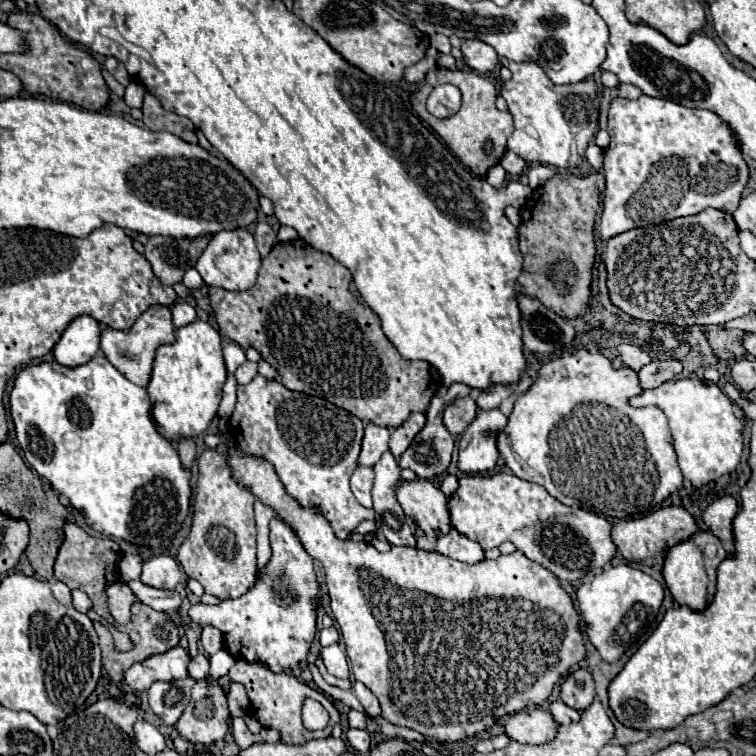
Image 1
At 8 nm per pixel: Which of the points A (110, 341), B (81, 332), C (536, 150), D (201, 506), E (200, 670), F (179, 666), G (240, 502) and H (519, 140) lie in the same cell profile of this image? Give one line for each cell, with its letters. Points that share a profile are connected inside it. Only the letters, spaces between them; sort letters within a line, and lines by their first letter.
A
B
C H
D G
E
F

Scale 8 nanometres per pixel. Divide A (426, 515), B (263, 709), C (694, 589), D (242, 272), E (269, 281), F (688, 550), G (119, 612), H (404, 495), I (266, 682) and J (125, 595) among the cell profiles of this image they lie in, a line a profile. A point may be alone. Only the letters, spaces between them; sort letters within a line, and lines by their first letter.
A H
B I
C F
D
E
G J

